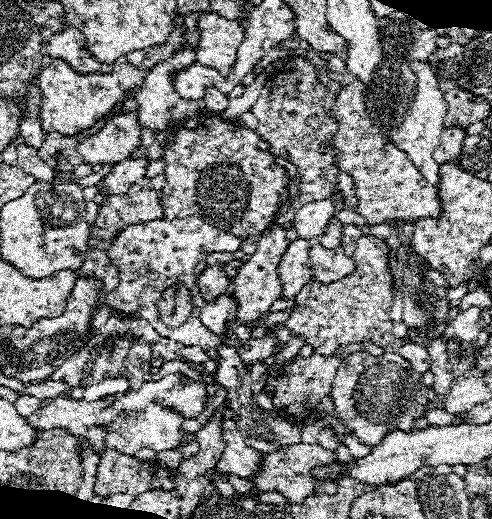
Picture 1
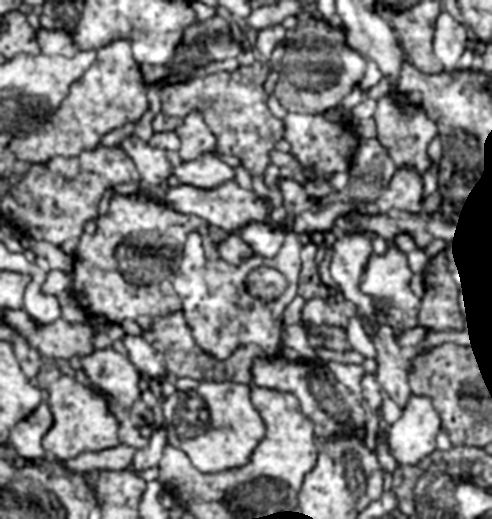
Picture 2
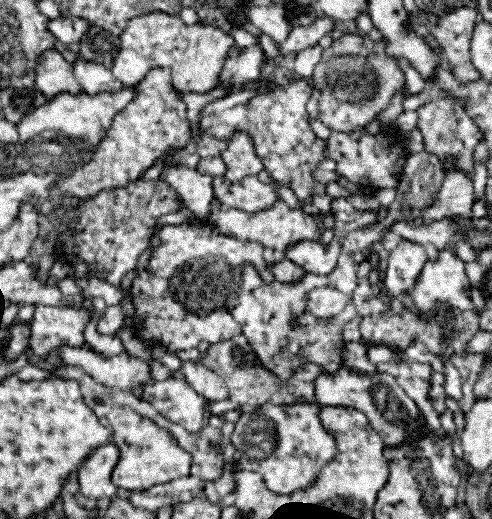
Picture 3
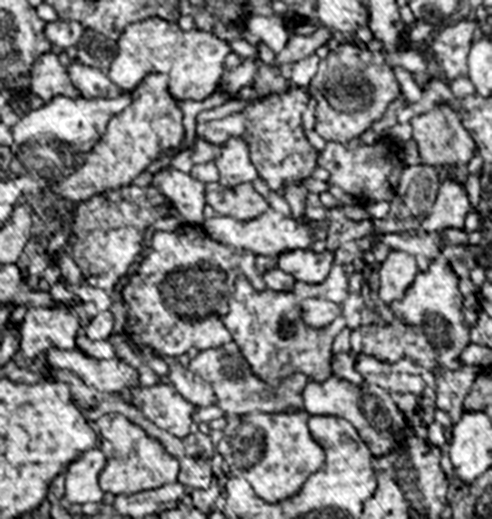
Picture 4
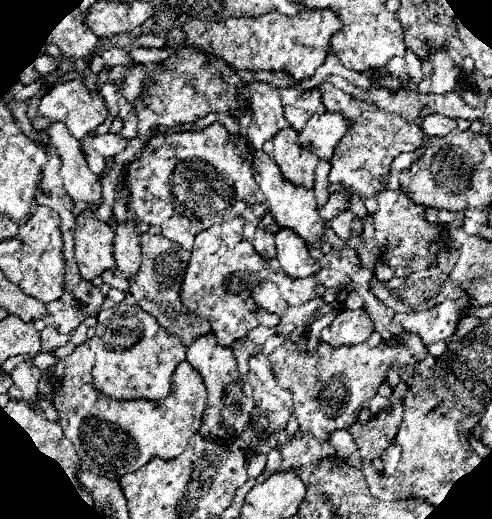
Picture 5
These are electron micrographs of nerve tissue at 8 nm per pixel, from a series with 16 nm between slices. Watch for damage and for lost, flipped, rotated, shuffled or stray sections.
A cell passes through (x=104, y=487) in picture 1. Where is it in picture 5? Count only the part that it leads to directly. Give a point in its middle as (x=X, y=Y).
(x=376, y=435)

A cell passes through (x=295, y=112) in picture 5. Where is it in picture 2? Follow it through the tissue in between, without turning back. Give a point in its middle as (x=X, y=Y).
(x=169, y=142)

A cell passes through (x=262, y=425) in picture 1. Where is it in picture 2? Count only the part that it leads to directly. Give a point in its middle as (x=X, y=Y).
(x=370, y=178)

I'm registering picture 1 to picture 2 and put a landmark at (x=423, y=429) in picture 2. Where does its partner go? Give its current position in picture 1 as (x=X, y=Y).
(x=3, y=434)

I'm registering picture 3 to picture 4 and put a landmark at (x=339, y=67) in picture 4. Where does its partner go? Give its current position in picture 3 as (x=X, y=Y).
(x=342, y=57)

